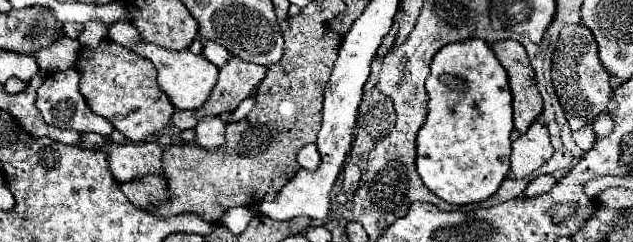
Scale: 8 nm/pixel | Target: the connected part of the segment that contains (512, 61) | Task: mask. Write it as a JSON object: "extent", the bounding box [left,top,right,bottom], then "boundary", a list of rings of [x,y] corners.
{"extent":[493,40,543,134],"boundary":[[[501,40],[493,44],[493,52],[509,74],[513,92],[513,120],[515,130],[525,134],[529,126],[543,112],[543,98],[535,86],[535,72],[529,64],[527,52],[517,40]]]}

